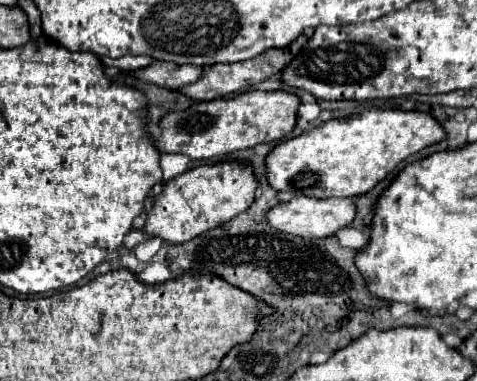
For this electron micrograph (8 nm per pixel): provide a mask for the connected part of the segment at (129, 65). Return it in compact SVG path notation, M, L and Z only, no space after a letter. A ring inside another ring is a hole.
M121 57L121 59L115 59L115 63L113 63L113 67L117 67L117 69L127 69L127 71L135 71L135 69L139 69L139 67L147 67L147 65L151 65L153 63L153 59L151 57Z

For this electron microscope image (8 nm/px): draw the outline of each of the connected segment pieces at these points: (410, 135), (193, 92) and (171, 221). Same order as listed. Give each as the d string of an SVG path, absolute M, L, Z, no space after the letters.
M367 109L343 119L329 119L309 133L275 145L265 157L265 177L275 191L291 191L315 199L353 199L373 189L403 159L441 139L445 139L445 131L429 113Z
M299 35L289 47L285 49L273 49L273 51L265 51L265 55L257 55L257 59L247 59L241 63L227 63L227 65L213 65L213 67L205 67L201 79L197 79L197 83L189 83L181 89L177 89L181 95L197 99L197 101L211 101L217 97L225 97L225 95L233 95L233 93L241 93L241 89L257 85L261 81L265 81L267 77L279 75L279 71L297 55L297 51L301 51L301 47L307 43L305 35Z
M219 161L213 165L197 165L169 181L163 181L159 193L153 197L153 205L145 211L147 219L143 233L149 237L159 237L165 243L185 243L193 237L219 227L221 223L233 219L245 211L257 197L257 179L251 165L239 161Z

